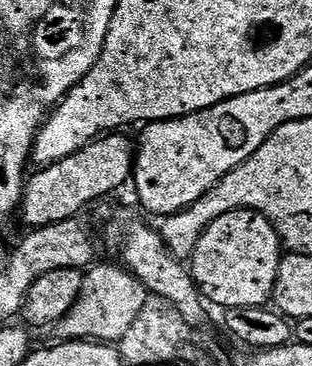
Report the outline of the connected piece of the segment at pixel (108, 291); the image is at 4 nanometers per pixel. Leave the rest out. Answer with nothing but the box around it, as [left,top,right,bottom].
[59,264,151,344]

